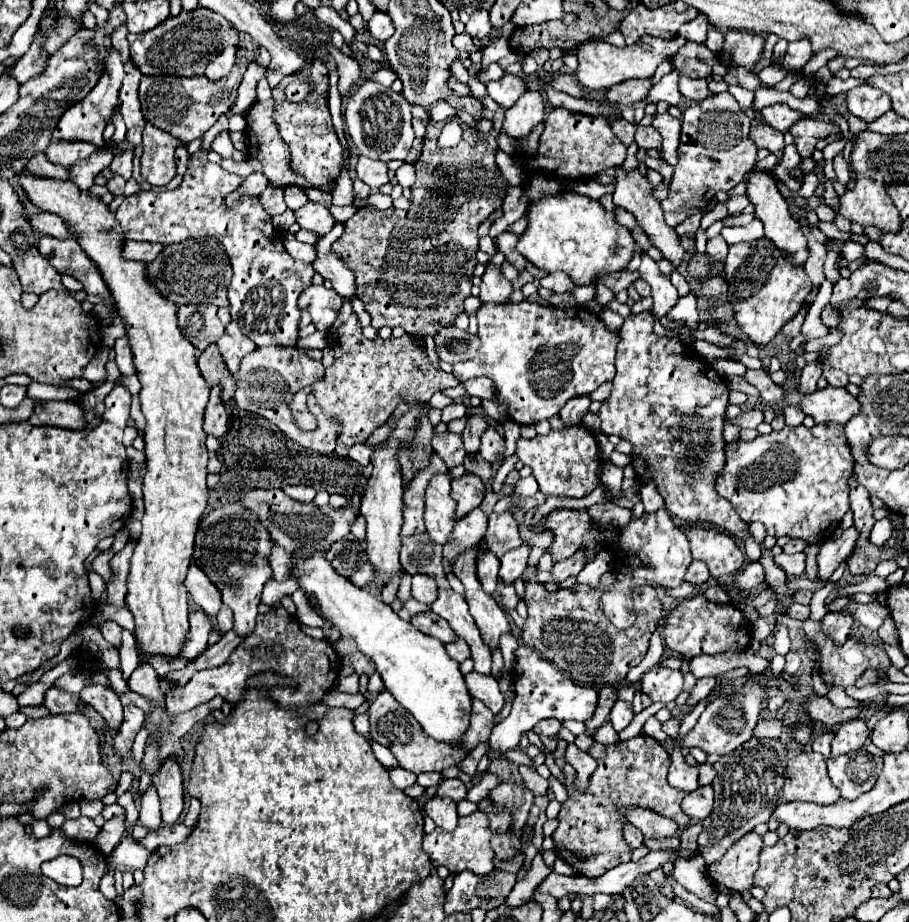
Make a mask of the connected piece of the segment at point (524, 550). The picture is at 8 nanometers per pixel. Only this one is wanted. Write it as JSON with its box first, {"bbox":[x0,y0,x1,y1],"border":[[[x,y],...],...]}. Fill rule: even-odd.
{"bbox":[500,543,530,585],"border":[[[524,543],[518,549],[508,551],[500,559],[500,579],[504,585],[512,585],[522,575],[528,561],[528,553],[530,553],[530,547]]]}

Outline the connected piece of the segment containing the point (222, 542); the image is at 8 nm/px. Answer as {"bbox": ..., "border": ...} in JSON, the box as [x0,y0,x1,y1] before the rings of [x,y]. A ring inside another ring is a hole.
{"bbox":[194,503,272,639],"border":[[[238,503],[222,505],[214,509],[200,521],[196,543],[194,543],[194,563],[210,577],[210,581],[220,587],[222,601],[234,613],[234,631],[240,639],[254,631],[254,621],[258,615],[258,603],[264,583],[272,577],[268,565],[270,555],[270,535],[260,525],[258,517]]]}

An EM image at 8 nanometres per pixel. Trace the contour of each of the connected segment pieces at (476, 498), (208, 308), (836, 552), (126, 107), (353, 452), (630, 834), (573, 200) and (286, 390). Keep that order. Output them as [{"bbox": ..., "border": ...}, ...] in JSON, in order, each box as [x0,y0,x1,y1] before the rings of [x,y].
[{"bbox":[452,473,486,517],"border":[[[464,473],[458,479],[452,479],[452,497],[458,503],[456,517],[464,517],[468,511],[476,509],[486,495],[486,487],[482,479],[474,473]]]},{"bbox":[178,305,224,353],"border":[[[182,305],[178,309],[178,327],[200,353],[222,337],[224,327],[216,311],[214,305]]]},{"bbox":[818,525,858,579],"border":[[[852,525],[850,529],[844,531],[844,535],[836,541],[826,541],[820,545],[820,553],[818,553],[818,579],[828,579],[838,565],[854,551],[854,543],[858,541],[858,529]]]},{"bbox":[118,63,146,147],"border":[[[128,63],[124,65],[124,81],[122,81],[122,87],[120,87],[118,95],[118,107],[122,111],[122,117],[126,121],[126,143],[130,147],[138,147],[142,143],[142,129],[144,129],[144,123],[146,119],[142,117],[142,111],[140,111],[140,101],[138,96],[138,89],[140,83],[140,77],[142,73],[138,71],[138,67],[134,67],[134,63]]]},{"bbox":[348,443,372,465],"border":[[[358,443],[358,445],[350,447],[350,451],[348,451],[348,457],[354,459],[354,461],[358,461],[360,465],[368,465],[370,455],[372,455],[372,449],[368,449],[364,443]]]},{"bbox":[624,825,646,849],"border":[[[626,825],[624,831],[626,831],[626,841],[628,841],[628,845],[630,845],[632,849],[646,847],[646,845],[644,845],[644,835],[642,835],[640,829],[636,829],[634,825]]]},{"bbox":[516,191,636,285],"border":[[[572,191],[532,201],[528,209],[528,229],[520,235],[516,247],[530,263],[540,263],[536,265],[538,269],[564,271],[574,285],[590,285],[602,275],[626,269],[636,251],[630,229],[618,225],[614,213],[608,213],[598,201]]]},{"bbox":[234,347,338,455],"border":[[[258,347],[256,351],[252,351],[250,355],[244,357],[238,375],[234,375],[234,379],[236,379],[234,399],[240,409],[266,417],[286,437],[294,439],[302,447],[328,455],[328,453],[334,453],[338,427],[326,419],[326,415],[318,407],[314,395],[308,395],[308,411],[312,415],[316,415],[316,419],[318,419],[318,427],[314,431],[302,431],[294,423],[294,415],[290,415],[290,399],[294,397],[294,391],[300,391],[302,387],[320,381],[322,375],[324,375],[322,363],[310,359],[306,353],[298,351],[296,347]]]}]

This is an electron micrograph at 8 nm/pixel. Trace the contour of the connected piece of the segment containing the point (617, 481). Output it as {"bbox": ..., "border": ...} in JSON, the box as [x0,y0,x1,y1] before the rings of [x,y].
{"bbox":[600,461,622,499],"border":[[[604,461],[602,463],[600,481],[606,483],[606,487],[610,489],[610,493],[612,493],[614,499],[622,497],[622,469],[616,467],[612,461]]]}

